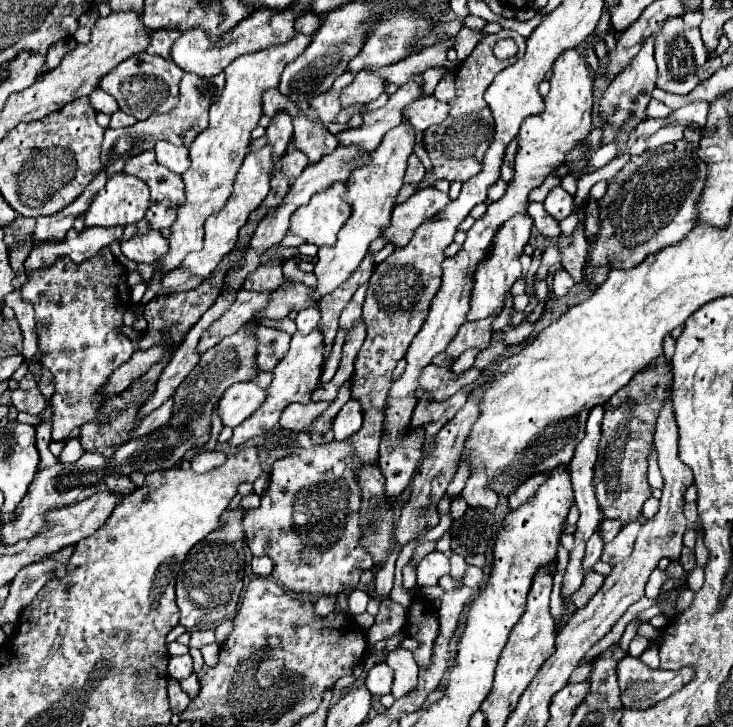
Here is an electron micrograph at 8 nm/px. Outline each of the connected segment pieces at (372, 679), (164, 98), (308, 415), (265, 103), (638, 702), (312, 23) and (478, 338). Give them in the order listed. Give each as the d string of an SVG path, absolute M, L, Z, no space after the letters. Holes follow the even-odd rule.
M376 664L368 670L366 688L372 694L376 694L376 696L390 694L390 686L392 686L392 668L388 664Z
M140 52L136 56L126 58L110 74L106 74L98 82L98 88L112 94L116 102L120 104L122 112L130 112L132 116L142 120L158 112L170 112L170 108L178 104L178 84L182 76L184 76L184 70L178 68L172 60Z
M308 402L308 404L290 404L282 416L280 416L280 428L304 432L306 428L312 428L312 422L316 416L320 416L328 408L328 402Z
M278 88L266 90L266 92L262 94L262 112L264 112L266 116L274 116L274 114L276 114L276 112L280 112L280 110L284 110L284 112L290 112L292 116L306 114L306 116L312 116L312 120L318 120L318 114L316 114L316 110L308 108L306 112L300 112L300 110L298 110L298 106L296 106L296 104L294 104L290 98L282 96Z
M624 656L618 662L618 682L622 688L622 704L628 710L646 710L666 700L694 677L694 669L681 671L648 668L640 658Z
M306 12L302 14L298 20L296 20L296 32L302 32L302 34L314 34L316 30L320 28L320 18L314 14L314 12ZM300 22L302 22L302 30L300 28Z
M494 318L462 324L460 330L458 330L458 334L456 334L456 338L446 348L446 352L442 352L440 356L434 358L434 364L448 366L450 364L448 356L460 356L468 348L480 348L480 350L484 350L490 344L490 338L492 338L492 330L490 330L492 320Z

